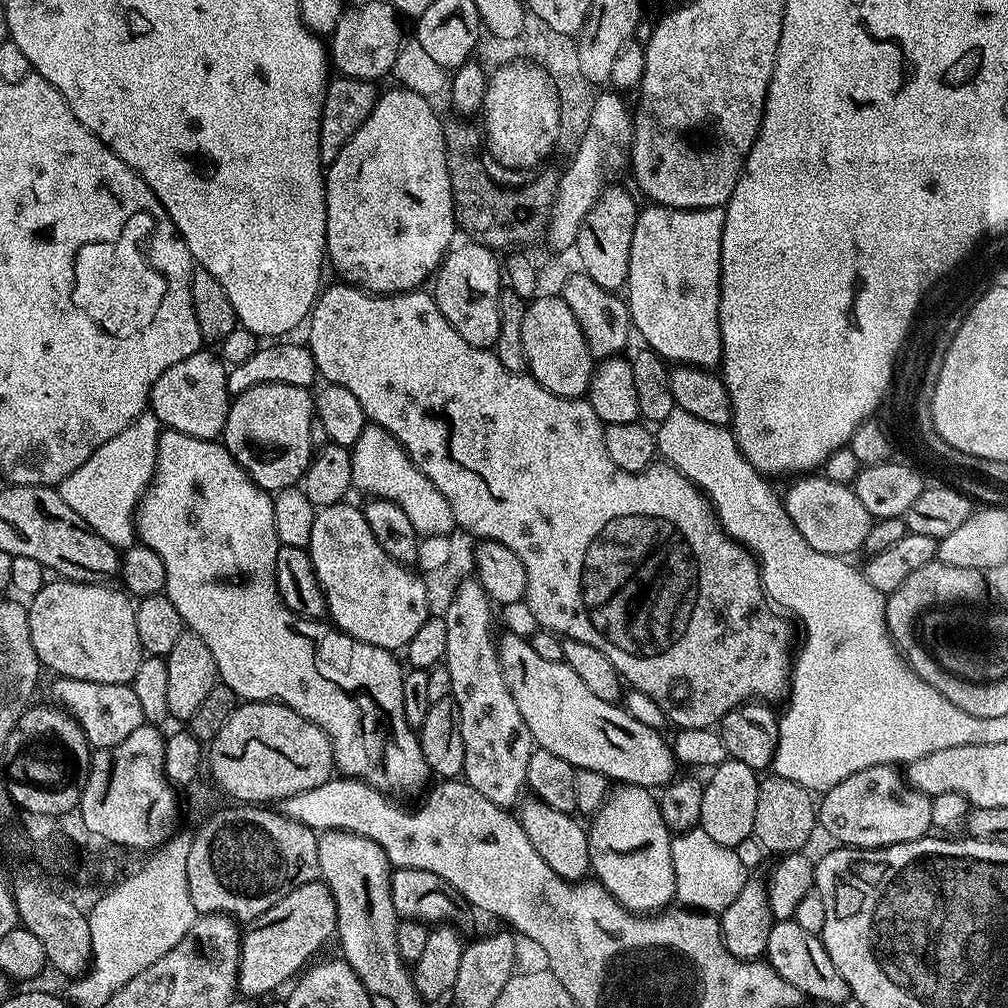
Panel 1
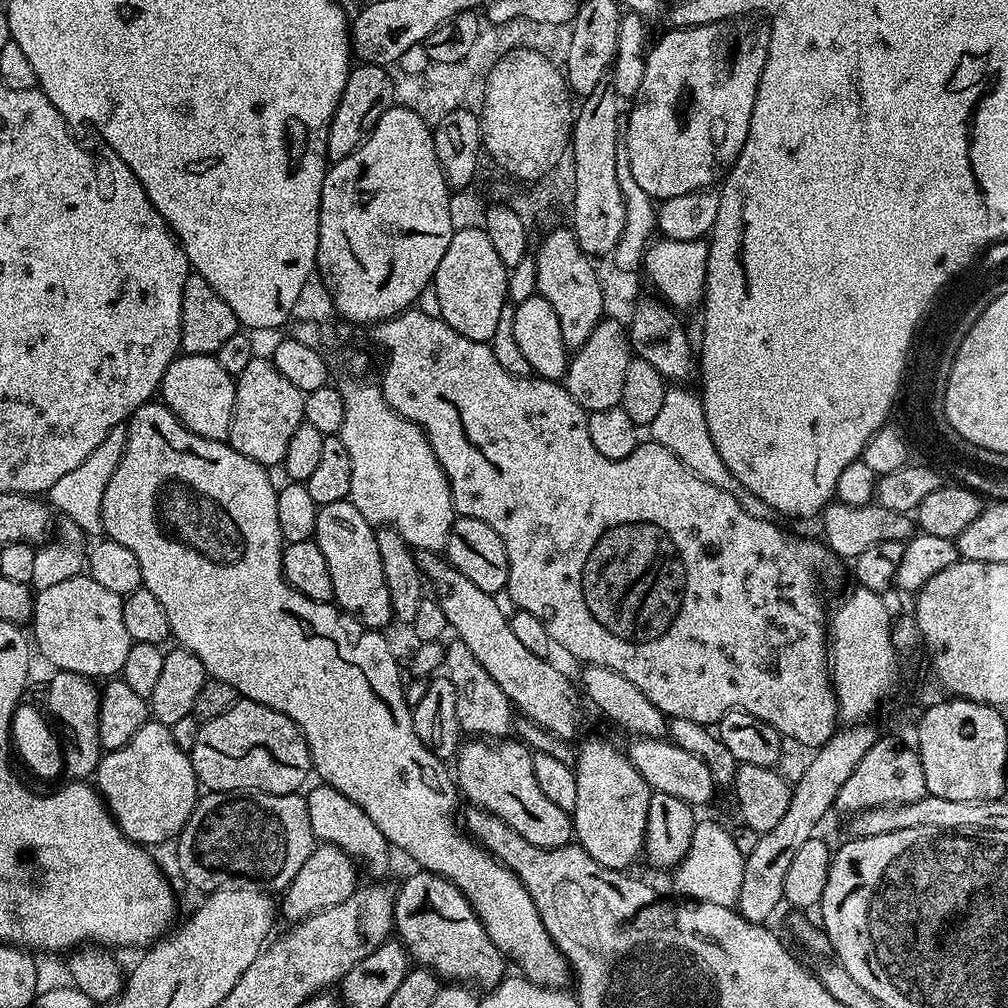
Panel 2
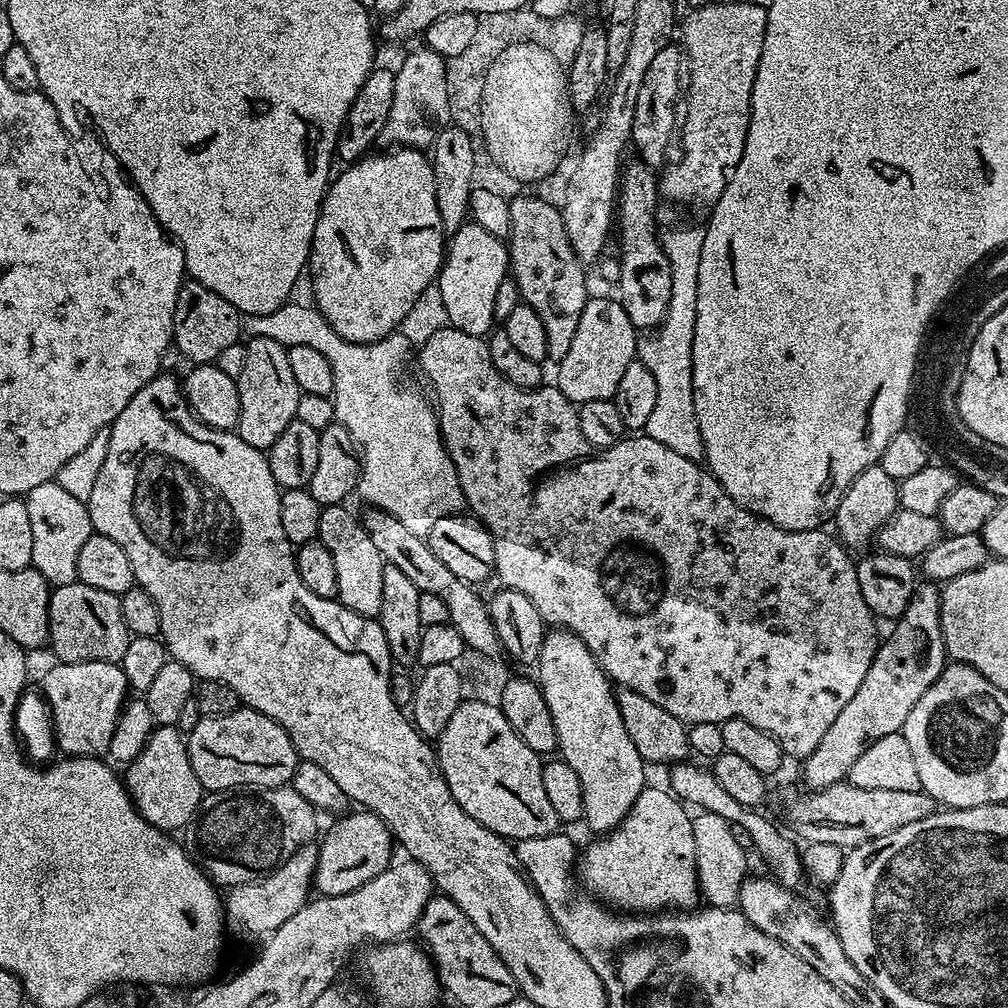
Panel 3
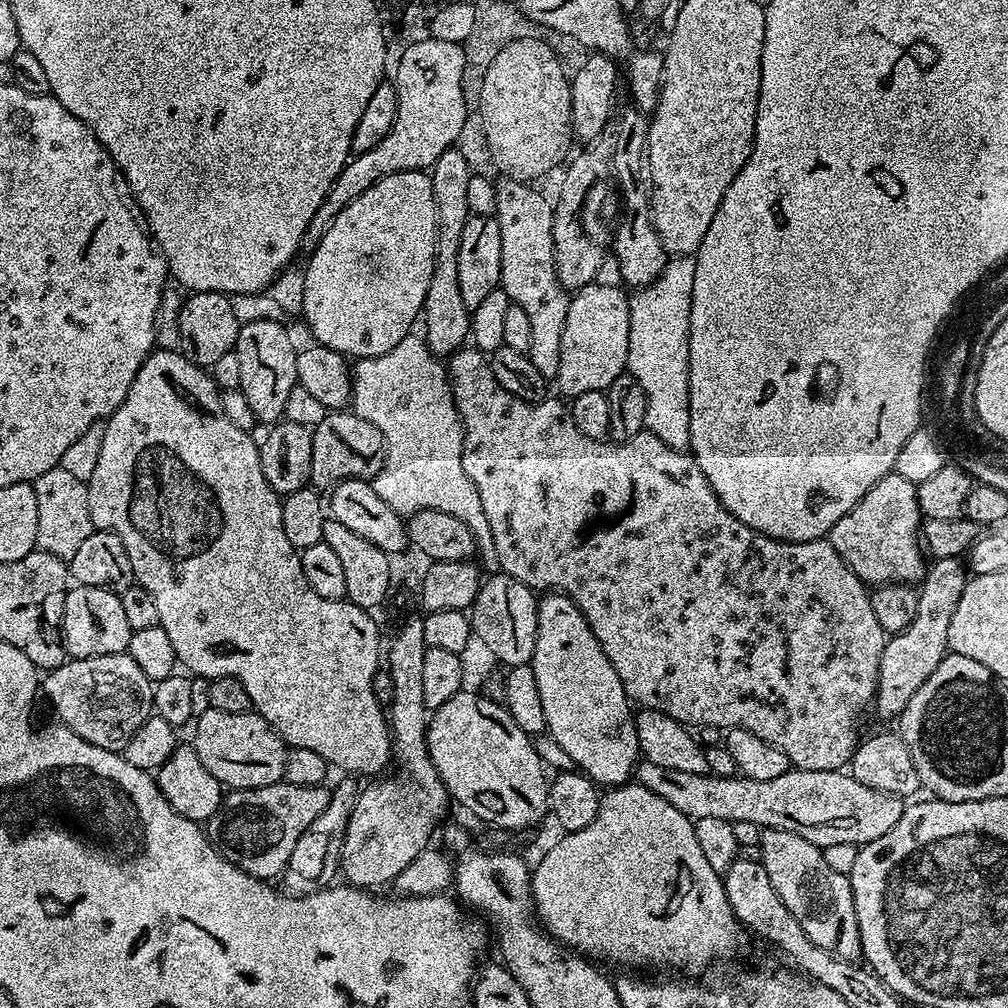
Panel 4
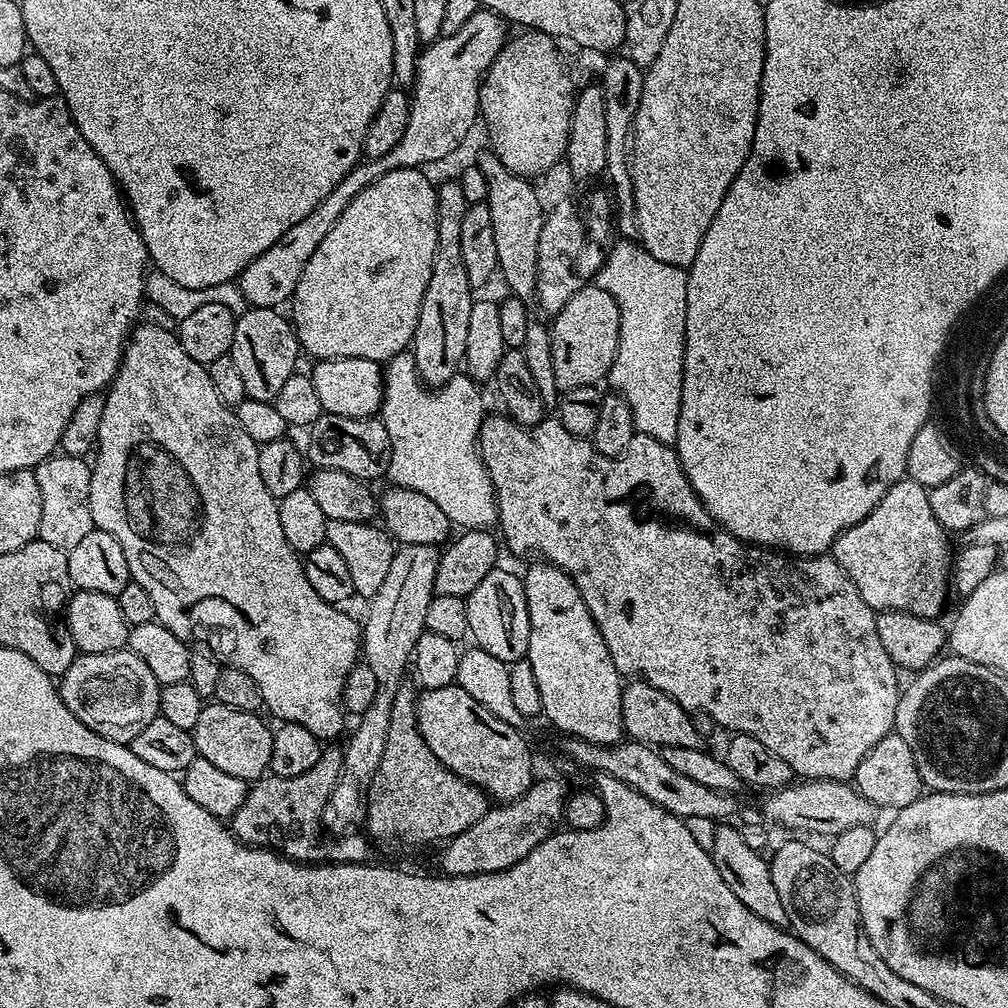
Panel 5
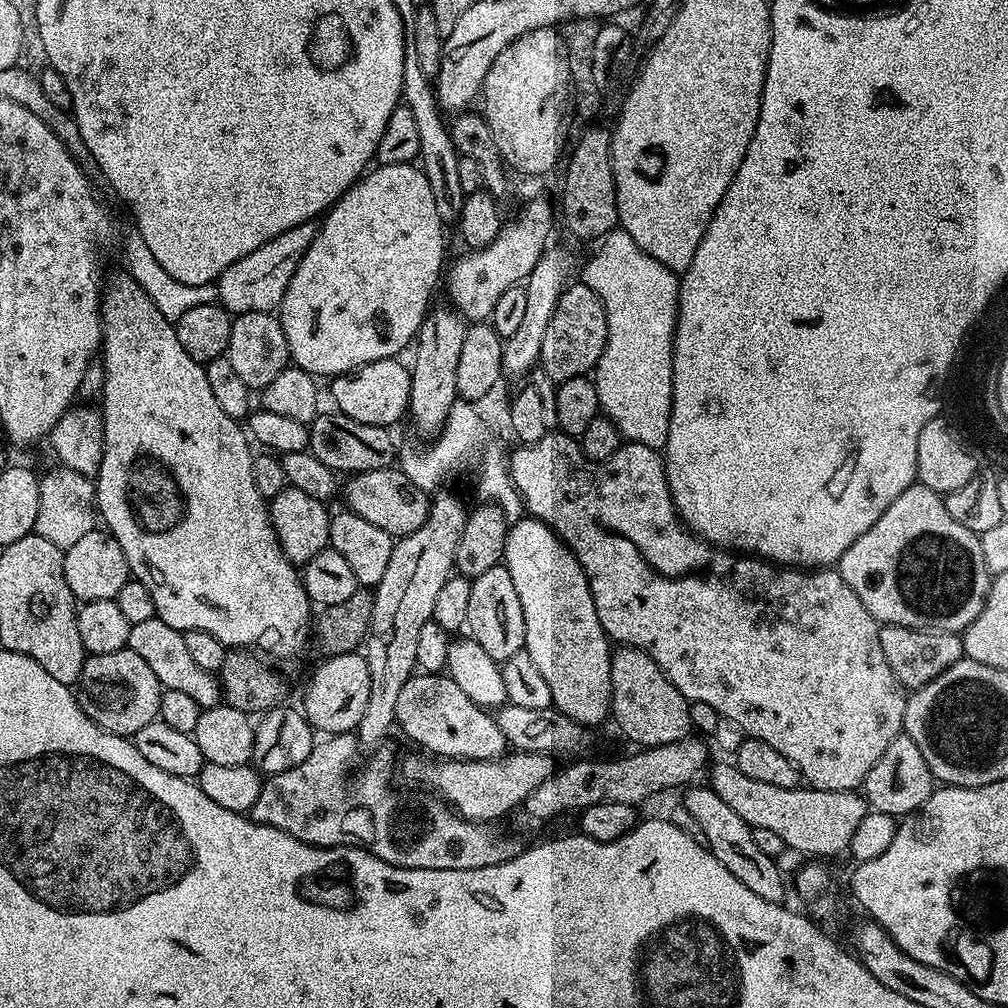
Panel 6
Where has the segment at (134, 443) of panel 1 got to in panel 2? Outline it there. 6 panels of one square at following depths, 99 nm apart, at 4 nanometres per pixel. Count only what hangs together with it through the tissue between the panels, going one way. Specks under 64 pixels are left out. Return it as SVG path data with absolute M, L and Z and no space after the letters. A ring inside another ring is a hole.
M127 423L114 426L114 430L110 430L110 434L106 434L106 438L102 438L102 443L90 453L90 458L86 458L86 462L82 462L82 466L70 470L70 474L58 478L58 482L54 482L54 486L50 486L50 490L46 494L47 503L58 512L60 510L65 519L76 523L89 537L99 537L104 531L102 494L106 494L106 486L122 458L127 437Z

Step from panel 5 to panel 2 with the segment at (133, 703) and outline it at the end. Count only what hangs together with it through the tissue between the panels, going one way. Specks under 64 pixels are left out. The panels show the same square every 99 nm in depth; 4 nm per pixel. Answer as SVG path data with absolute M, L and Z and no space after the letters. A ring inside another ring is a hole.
M59 670L53 671L51 674L53 676L52 681L48 684L49 709L47 708L47 711L50 713L51 719L62 729L64 739L62 744L64 749L63 775L69 781L80 782L91 777L100 764L102 749L98 734L98 710L100 709L101 689L95 688L92 685L95 683L82 674Z

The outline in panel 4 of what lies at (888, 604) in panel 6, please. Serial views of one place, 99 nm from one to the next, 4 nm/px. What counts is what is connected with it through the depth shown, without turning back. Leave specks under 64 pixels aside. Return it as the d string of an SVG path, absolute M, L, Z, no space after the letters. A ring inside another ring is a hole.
M892 471L882 478L828 531L827 540L865 585L915 585L924 579L926 556L922 551L922 517L916 485Z

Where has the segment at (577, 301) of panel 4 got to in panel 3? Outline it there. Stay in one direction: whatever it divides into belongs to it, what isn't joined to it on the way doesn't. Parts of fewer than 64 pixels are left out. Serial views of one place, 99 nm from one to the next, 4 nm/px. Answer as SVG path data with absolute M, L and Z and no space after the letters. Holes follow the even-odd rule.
M593 295L578 318L578 330L574 330L574 339L570 341L566 358L555 365L555 387L571 404L577 406L613 399L626 366L636 359L637 343L638 330L630 322L619 299Z

